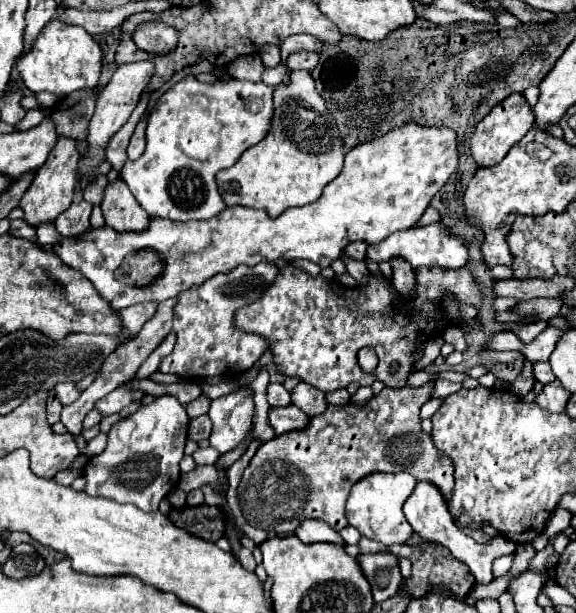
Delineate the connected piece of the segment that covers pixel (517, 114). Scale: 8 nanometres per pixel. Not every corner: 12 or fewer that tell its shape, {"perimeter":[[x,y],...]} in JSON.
{"perimeter":[[521,94],[505,98],[477,124],[471,156],[495,166],[533,128]]}

